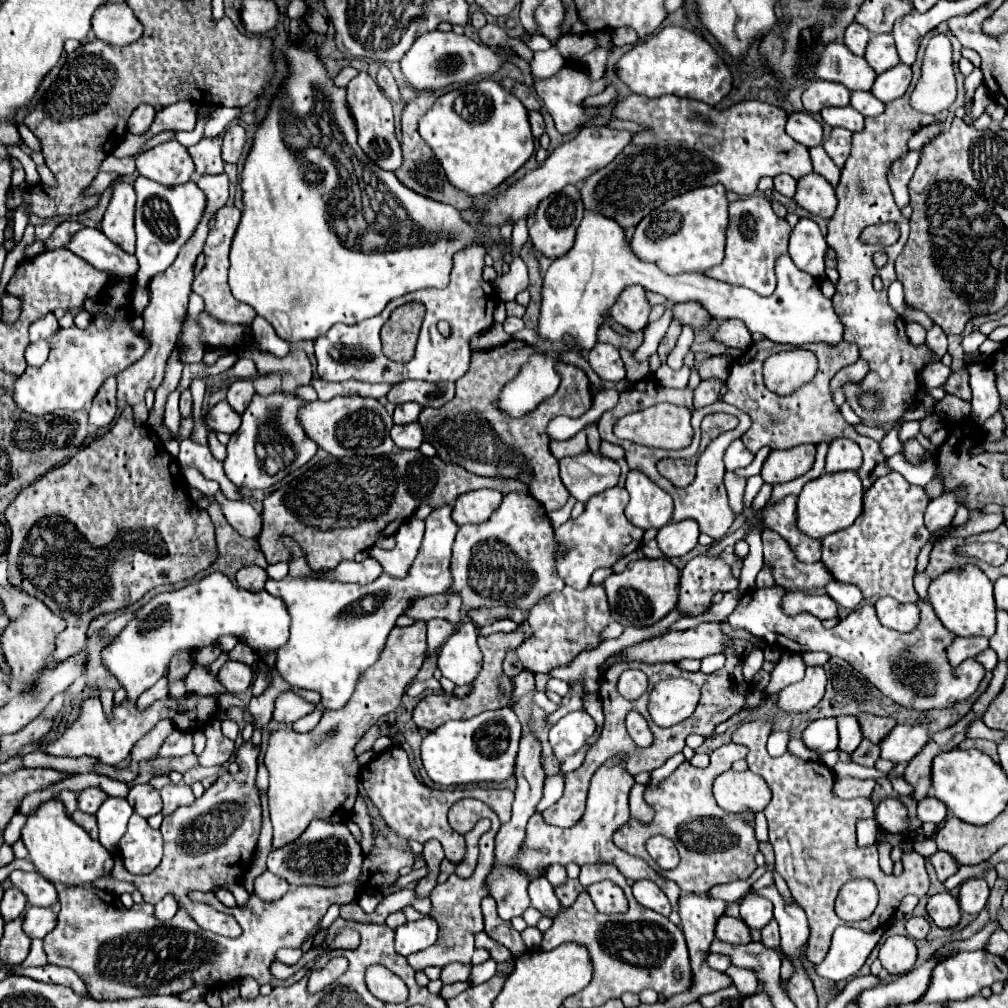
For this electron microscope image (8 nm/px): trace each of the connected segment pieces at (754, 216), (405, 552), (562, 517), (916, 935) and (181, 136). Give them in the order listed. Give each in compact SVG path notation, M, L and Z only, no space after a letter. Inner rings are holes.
M750 196L730 204L730 224L726 232L726 256L720 266L706 272L716 280L750 288L760 296L770 296L776 288L774 260L788 252L788 238L792 228L784 218L778 218L764 196Z
M412 516L394 534L396 546L392 550L370 548L370 556L380 560L386 574L396 576L396 578L404 578L408 574L418 550L420 550L422 536L424 536L424 520Z
M570 498L566 504L564 504L564 508L560 508L560 510L554 510L554 512L550 512L548 516L550 516L550 522L552 522L552 526L554 528L558 528L560 524L564 524L568 518L570 518L570 510L572 510L572 506L574 506L574 498Z
M912 916L908 922L906 922L906 932L912 940L922 940L926 938L930 930L930 922L926 918L920 918L920 916Z
M208 108L208 115L205 118L197 117L197 124L193 131L176 131L175 140L181 143L184 147L188 148L200 141L204 134L204 124L208 122L210 116L212 115L212 110L214 108Z

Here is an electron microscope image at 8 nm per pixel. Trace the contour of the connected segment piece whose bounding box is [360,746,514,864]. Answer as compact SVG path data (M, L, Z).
M392 746L388 750L384 750L382 754L378 754L368 766L362 768L360 772L360 782L364 786L364 790L368 792L370 800L376 804L376 808L380 810L384 822L396 830L404 840L418 840L420 844L436 838L446 852L446 858L452 860L454 864L458 864L464 854L466 854L466 844L464 844L464 836L460 836L456 830L450 828L446 814L450 810L450 806L456 800L462 798L478 798L482 802L486 802L500 818L502 824L506 824L510 820L510 810L512 810L512 800L514 800L514 792L508 788L472 788L472 790L430 790L428 786L420 784L410 768L408 756L400 746Z

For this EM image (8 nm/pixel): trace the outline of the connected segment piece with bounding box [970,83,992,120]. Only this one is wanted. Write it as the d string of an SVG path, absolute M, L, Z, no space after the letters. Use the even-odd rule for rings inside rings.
M982 83L976 89L976 94L974 94L974 104L972 104L972 110L970 110L970 118L976 120L976 118L985 111L986 106L990 101L992 101L992 98L990 98L988 88Z

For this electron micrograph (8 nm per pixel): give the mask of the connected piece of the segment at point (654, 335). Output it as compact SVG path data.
M666 308L664 316L662 316L658 322L650 322L650 324L646 326L646 330L644 330L646 340L644 340L644 344L634 352L634 358L636 358L636 360L648 360L650 354L656 352L656 348L658 348L660 340L664 338L670 322L672 322L672 310Z

